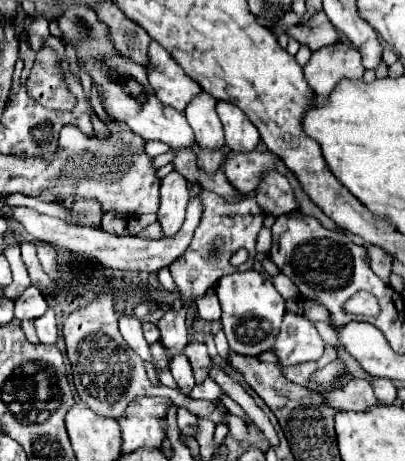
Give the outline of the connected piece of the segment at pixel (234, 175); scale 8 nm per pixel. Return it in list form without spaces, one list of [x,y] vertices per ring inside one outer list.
[[[229,150],[221,164],[221,170],[225,172],[229,184],[241,194],[253,192],[259,182],[259,174],[269,168],[275,168],[275,154],[261,154],[257,150],[245,154]]]

